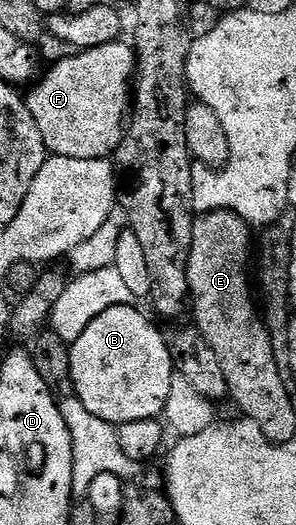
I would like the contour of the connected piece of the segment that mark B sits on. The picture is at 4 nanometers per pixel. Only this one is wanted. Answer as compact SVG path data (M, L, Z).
M123 304L98 314L98 318L82 330L82 338L75 340L70 347L70 374L75 399L80 400L82 406L94 414L94 418L102 418L108 424L119 426L126 422L155 420L163 413L166 398L170 398L170 382L174 375L172 355L165 333L160 333L136 306Z

